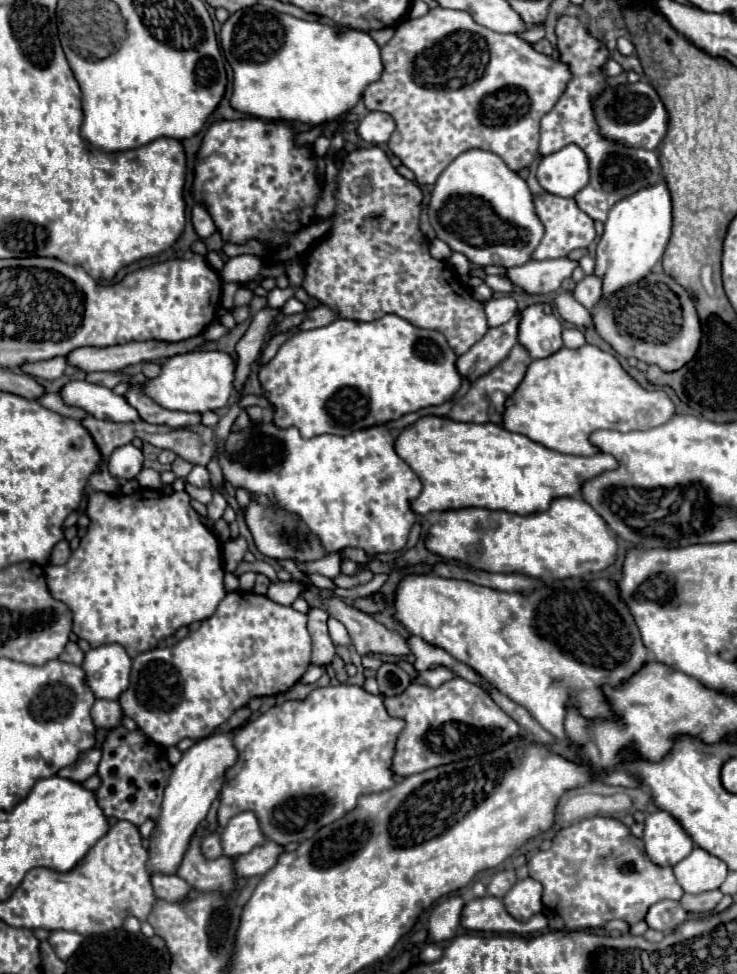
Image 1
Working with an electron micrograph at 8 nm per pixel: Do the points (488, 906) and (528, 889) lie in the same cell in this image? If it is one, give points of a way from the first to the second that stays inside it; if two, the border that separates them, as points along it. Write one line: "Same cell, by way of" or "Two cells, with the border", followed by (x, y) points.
Two cells, with the border (503, 899), (508, 914), (520, 922), (530, 921), (532, 916), (544, 912)

